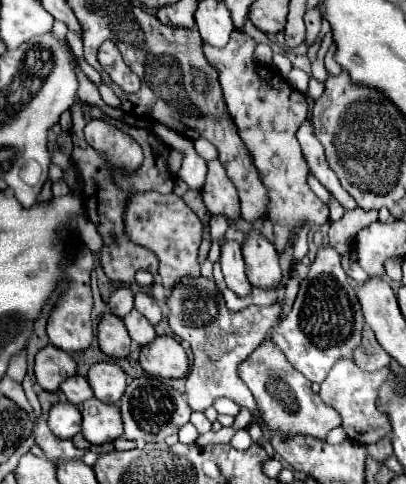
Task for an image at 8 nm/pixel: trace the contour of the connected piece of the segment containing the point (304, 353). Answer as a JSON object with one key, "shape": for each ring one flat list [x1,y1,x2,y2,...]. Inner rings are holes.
{"shape":[[326,244,318,250,308,276,300,282,292,312,272,332,272,340,298,372,302,372,310,382,320,384,336,360,352,358,352,352,362,342,364,326,360,302,350,278,340,266,340,254]]}

